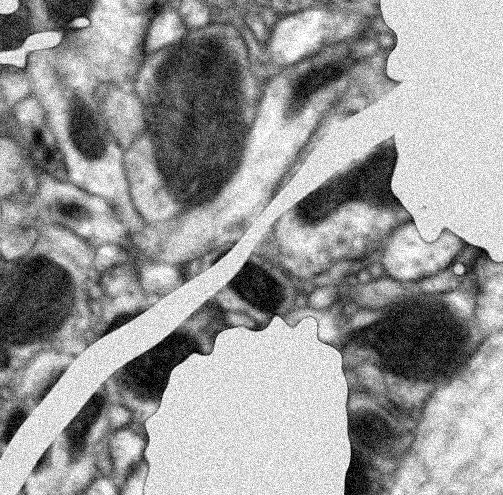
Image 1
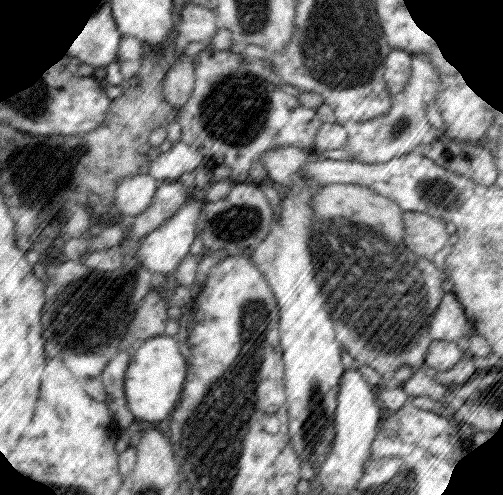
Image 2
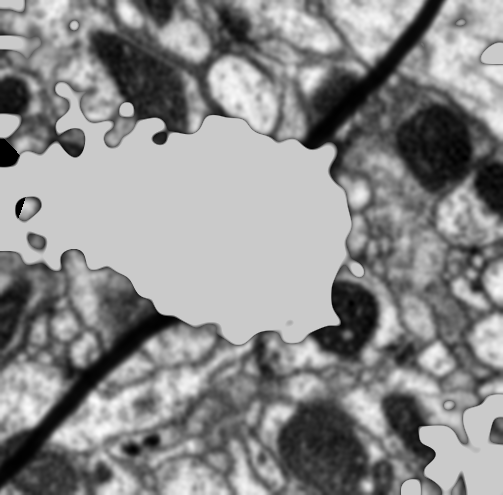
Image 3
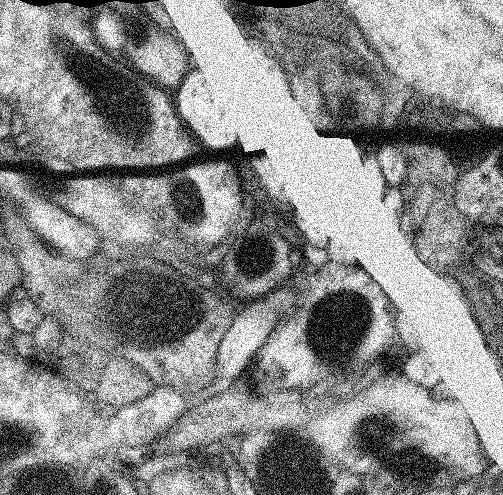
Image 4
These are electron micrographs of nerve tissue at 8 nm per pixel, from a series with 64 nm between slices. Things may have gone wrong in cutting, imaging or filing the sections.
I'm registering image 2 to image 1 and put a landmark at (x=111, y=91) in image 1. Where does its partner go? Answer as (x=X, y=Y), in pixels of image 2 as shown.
(x=447, y=242)

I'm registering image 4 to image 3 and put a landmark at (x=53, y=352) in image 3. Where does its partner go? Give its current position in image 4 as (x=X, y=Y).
(x=12, y=341)

